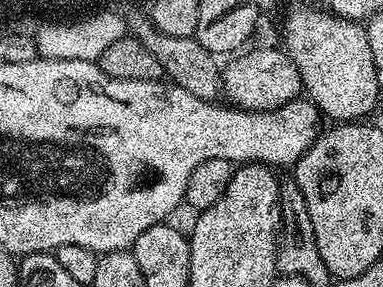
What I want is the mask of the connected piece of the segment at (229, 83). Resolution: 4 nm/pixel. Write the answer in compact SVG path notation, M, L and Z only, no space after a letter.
M280 47L277 49L251 49L233 56L229 60L233 61L228 66L223 66L220 74L223 96L228 96L227 100L237 109L253 109L259 113L267 109L277 109L297 100L302 93L300 76L298 67L294 67L287 52Z

